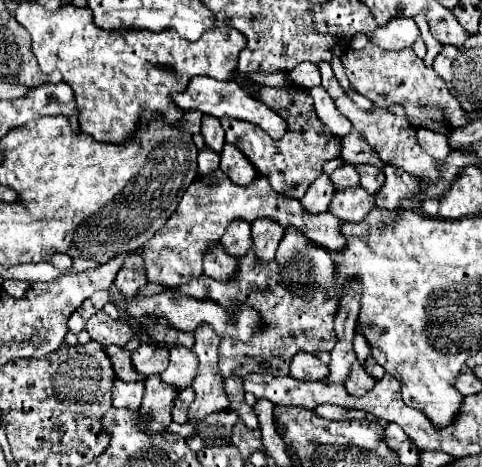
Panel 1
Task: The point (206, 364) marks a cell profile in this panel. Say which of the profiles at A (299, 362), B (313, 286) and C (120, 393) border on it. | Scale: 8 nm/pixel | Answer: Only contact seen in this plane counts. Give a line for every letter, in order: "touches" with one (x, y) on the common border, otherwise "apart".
A: apart
B: touches (218, 360)
C: apart

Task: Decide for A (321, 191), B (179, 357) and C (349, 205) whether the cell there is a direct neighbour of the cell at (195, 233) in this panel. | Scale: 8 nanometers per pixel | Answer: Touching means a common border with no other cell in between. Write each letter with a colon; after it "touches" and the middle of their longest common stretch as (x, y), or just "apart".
A: touches (311, 212)
B: apart
C: touches (334, 215)

